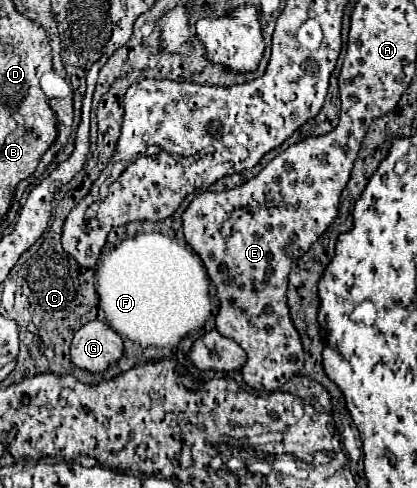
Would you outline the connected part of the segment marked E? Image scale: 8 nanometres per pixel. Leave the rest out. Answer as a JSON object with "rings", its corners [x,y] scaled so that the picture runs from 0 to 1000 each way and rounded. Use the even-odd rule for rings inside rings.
{"rings":[[[808,258],[779,279],[722,287],[669,311],[588,377],[535,393],[482,393],[439,434],[444,492],[487,533],[530,615],[516,656],[520,676],[535,689],[559,693],[592,721],[592,746],[578,754],[578,766],[607,799],[664,799],[727,754],[731,734],[722,693],[698,664],[683,611],[688,566],[703,533],[722,529],[803,451],[818,389],[837,369],[875,270],[880,258]]]}

